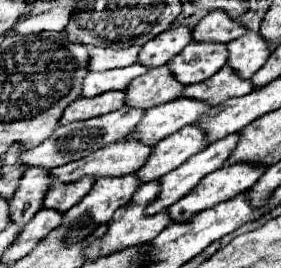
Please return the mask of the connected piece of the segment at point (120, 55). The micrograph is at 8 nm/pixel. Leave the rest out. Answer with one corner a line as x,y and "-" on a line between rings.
133,44
129,48
101,48
101,46
93,46
89,50
89,64
91,70
109,70
109,68
121,68
121,66
129,66
137,62
137,54
139,54
141,46

